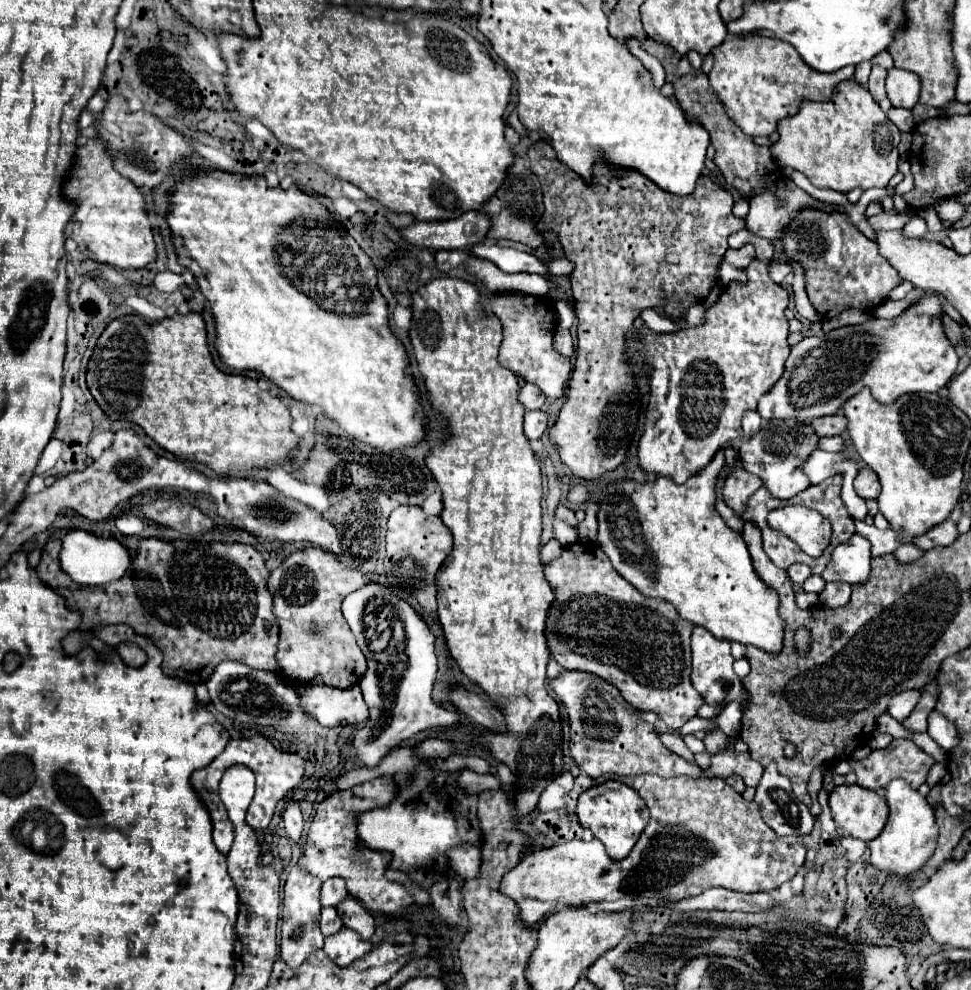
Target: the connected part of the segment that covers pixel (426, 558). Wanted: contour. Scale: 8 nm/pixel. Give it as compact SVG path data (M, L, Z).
M401 505L389 515L387 521L387 557L385 557L385 573L417 573L423 575L423 585L417 585L415 601L425 613L433 613L437 617L437 587L435 573L439 571L443 559L449 555L453 547L451 531L445 527L441 517L427 517L421 507Z

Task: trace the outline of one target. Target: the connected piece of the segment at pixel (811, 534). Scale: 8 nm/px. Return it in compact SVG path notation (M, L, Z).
M785 505L769 513L771 529L785 533L807 555L819 557L831 539L831 525L817 511L803 505Z

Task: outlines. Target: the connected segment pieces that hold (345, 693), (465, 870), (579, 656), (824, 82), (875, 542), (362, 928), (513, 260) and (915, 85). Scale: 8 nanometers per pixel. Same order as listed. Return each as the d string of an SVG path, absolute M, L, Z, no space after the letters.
M311 685L299 693L303 709L321 725L331 727L337 723L363 723L369 717L369 707L363 701L359 685L337 689L329 685Z
M455 847L449 855L451 869L463 879L475 879L479 873L481 851L477 847Z
M585 543L565 547L557 559L545 565L545 577L551 583L557 601L557 605L549 607L545 637L551 657L561 667L589 671L607 679L623 693L627 703L631 703L639 711L657 713L663 719L663 723L673 731L681 729L691 717L697 715L697 709L703 705L703 697L695 691L695 687L691 687L689 679L691 673L689 637L693 625L687 623L671 603L667 603L665 599L643 597L613 569L607 555L595 543L589 543L589 547Z
M727 34L723 43L712 49L715 65L709 73L709 83L725 105L727 115L741 127L745 135L771 135L777 121L799 111L801 99L829 99L839 81L850 79L854 66L833 71L831 75L819 75L811 71L803 59L799 59L795 47L775 38L750 35L736 37Z
M865 521L855 523L855 529L859 535L869 539L871 543L871 555L881 557L885 553L893 553L901 543L901 533L895 529L877 529L875 525L867 525Z
M351 895L337 905L337 911L343 919L343 925L347 929L353 929L355 933L359 933L359 937L363 941L369 941L373 931L375 931L375 923L373 923L373 915Z
M475 245L471 247L471 253L475 257L483 257L493 261L501 271L505 273L539 273L545 277L551 277L551 273L545 269L545 263L535 257L533 253L525 253L525 251L517 251L517 249L503 249L497 245Z
M891 69L887 75L887 97L891 99L893 107L913 109L919 103L921 79L919 75L903 69Z

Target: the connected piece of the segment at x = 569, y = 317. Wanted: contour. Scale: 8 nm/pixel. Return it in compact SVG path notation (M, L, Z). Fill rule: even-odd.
M551 295L555 301L559 301L559 303L555 303L555 309L557 309L557 317L559 317L559 325L563 327L563 329L571 329L571 325L573 325L573 319L575 319L575 311L567 305L567 303L563 303L563 299L561 297L555 297L555 295Z

